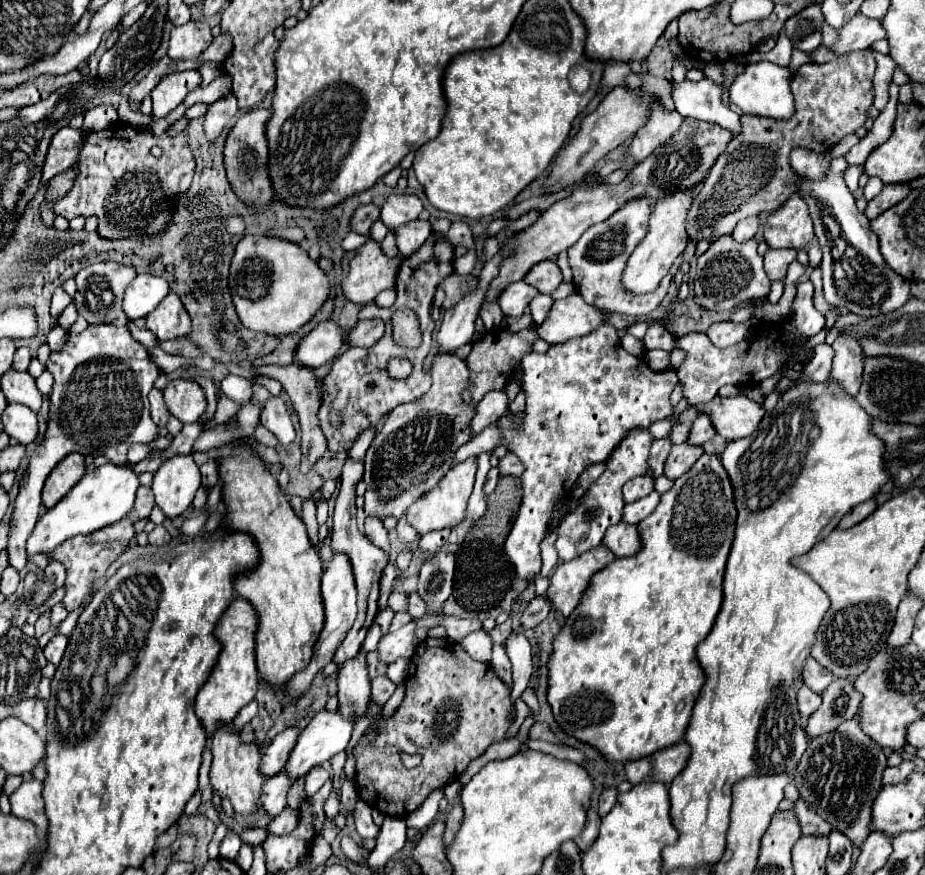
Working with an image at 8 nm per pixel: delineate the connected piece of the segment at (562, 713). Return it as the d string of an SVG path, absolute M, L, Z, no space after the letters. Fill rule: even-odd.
M702 454L700 460L680 478L674 480L674 486L662 496L660 506L638 524L640 536L642 536L642 548L638 554L628 556L628 558L616 558L612 566L606 566L592 578L592 590L588 590L588 598L580 602L580 606L570 614L566 624L562 626L560 634L554 638L554 652L548 662L548 702L554 710L556 722L566 730L568 734L576 736L582 742L588 742L596 746L608 760L618 760L618 762L628 762L628 760L638 760L644 758L646 754L654 754L656 750L668 748L676 742L680 742L686 734L686 728L692 718L692 708L698 700L698 694L706 682L706 672L702 670L698 658L696 658L696 648L698 644L708 636L708 632L714 626L714 620L720 612L722 606L722 580L724 580L724 568L726 568L726 558L730 552L730 546L734 542L734 530L736 530L736 506L734 506L734 492L732 492L732 482L728 472L722 466L720 454Z

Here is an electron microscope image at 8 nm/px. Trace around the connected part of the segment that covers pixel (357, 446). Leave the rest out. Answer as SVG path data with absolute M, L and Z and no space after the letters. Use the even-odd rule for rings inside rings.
M375 427L366 429L360 437L354 442L351 449L348 451L348 456L353 460L363 460L365 454L375 438Z

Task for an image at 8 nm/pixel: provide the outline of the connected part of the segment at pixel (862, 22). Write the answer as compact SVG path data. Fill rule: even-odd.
M856 14L848 24L840 30L840 42L832 48L836 54L848 54L854 50L866 50L876 40L886 38L886 30L880 20L866 18L864 14Z

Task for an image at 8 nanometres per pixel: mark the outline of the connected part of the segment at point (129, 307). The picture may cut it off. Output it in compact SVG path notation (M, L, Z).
M138 274L124 294L124 312L130 320L146 318L170 294L166 278L156 274Z

